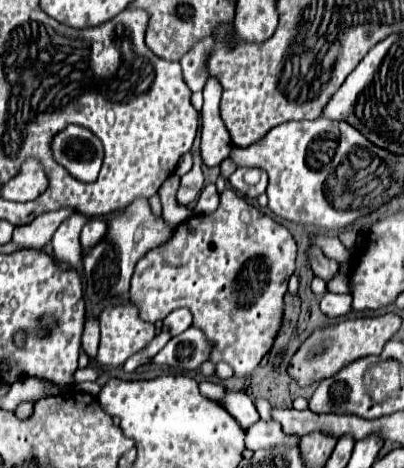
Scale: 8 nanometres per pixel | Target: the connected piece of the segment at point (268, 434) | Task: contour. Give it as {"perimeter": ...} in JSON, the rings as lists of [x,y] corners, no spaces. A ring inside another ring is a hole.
{"perimeter":[[[259,420],[247,430],[245,446],[249,450],[259,450],[259,448],[273,448],[273,446],[299,446],[299,436],[295,434],[285,434],[279,422],[263,422]]]}

